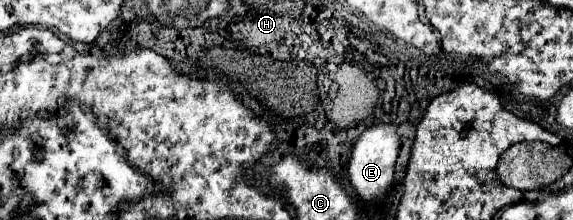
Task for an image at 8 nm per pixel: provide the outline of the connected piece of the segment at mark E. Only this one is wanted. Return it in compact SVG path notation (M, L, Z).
M374 124L368 130L364 130L364 134L358 138L348 164L348 176L350 176L350 184L356 190L356 196L362 202L370 204L386 194L394 178L394 164L398 158L398 150L400 150L400 140L394 126L390 124Z

